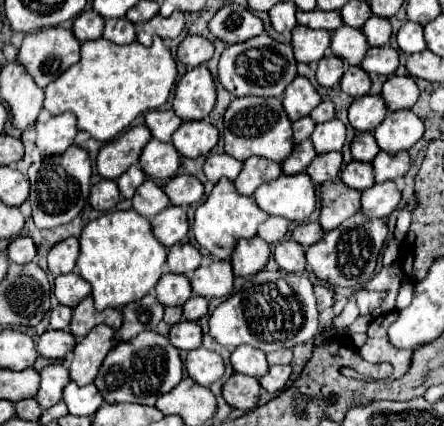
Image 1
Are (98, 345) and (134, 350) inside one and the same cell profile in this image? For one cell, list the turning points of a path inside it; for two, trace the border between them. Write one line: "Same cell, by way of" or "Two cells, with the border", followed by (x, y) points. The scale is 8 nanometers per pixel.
Two cells, with the border (93, 383), (104, 358), (109, 354), (114, 344)

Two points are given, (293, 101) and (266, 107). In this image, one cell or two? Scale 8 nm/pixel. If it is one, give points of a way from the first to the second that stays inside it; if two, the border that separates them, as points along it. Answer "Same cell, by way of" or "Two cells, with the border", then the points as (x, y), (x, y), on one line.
Two cells, with the border (281, 99), (284, 110), (286, 111), (288, 118), (291, 120), (291, 123)

